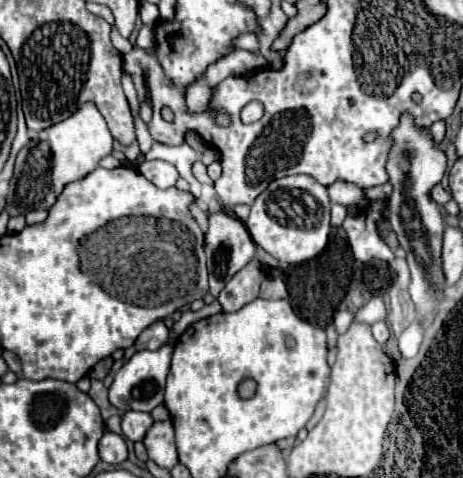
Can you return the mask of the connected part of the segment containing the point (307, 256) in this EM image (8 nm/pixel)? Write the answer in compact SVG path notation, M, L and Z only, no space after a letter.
M307 174L285 176L271 182L253 202L245 222L257 246L277 258L281 264L301 264L315 258L327 246L331 224L331 200L327 188Z

